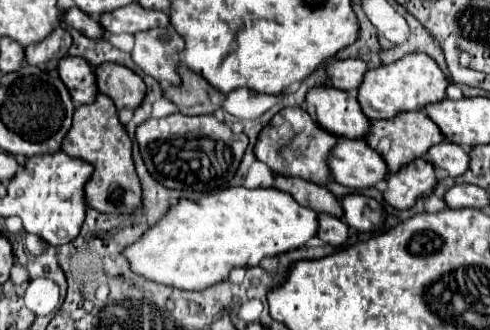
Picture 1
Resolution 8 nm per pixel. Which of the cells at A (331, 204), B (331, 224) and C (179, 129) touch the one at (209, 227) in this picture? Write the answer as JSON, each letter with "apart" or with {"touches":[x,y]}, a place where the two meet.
{"A":{"touches":[296,200]},"B":{"touches":[318,225]},"C":{"touches":[216,190]}}

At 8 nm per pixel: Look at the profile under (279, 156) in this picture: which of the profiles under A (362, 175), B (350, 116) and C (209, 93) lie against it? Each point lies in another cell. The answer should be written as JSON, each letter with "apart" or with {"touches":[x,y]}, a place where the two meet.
{"A":{"touches":[329,157]},"B":{"touches":[319,123]},"C":"apart"}

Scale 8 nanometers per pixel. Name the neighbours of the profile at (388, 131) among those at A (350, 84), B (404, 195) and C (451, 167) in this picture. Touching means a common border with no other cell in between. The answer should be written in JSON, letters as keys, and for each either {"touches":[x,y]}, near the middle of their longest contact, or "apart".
{"A":"apart","B":{"touches":[407,165]},"C":{"touches":[433,146]}}

